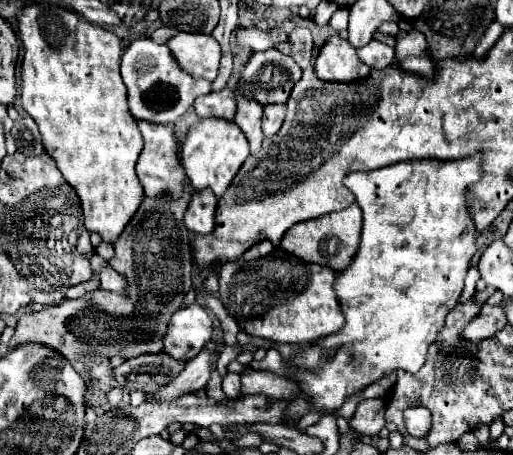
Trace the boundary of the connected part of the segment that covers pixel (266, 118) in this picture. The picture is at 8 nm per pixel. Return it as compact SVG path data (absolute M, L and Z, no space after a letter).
M285 105L265 107L265 111L263 111L263 133L265 133L265 137L271 137L281 129L283 117L285 117Z

